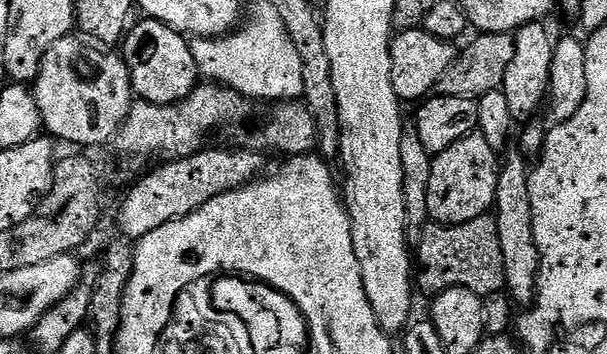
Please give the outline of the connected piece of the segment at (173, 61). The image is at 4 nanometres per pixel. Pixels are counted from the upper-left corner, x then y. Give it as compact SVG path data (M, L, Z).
M145 16L140 19L142 22L132 27L124 39L123 57L129 64L129 72L133 75L133 89L144 101L156 106L169 106L173 102L183 101L196 86L199 85L199 73L192 56L190 39L180 34L175 28L163 24L159 20Z

